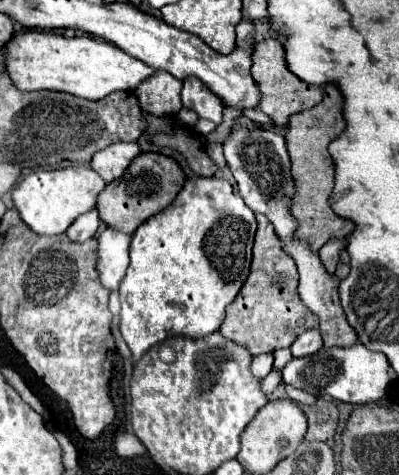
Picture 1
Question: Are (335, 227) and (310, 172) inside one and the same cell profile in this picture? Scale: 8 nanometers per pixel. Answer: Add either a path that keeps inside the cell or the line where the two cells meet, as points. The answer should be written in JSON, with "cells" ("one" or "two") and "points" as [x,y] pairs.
{"cells":"one","points":[[334,227]]}

